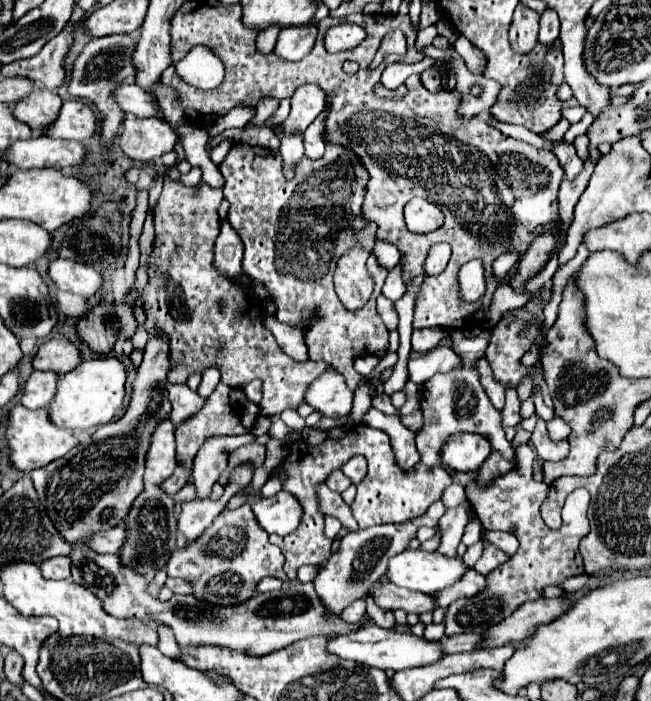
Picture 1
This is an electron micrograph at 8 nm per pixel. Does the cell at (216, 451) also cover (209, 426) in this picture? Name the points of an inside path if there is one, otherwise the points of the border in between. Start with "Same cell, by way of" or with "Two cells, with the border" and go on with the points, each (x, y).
Two cells, with the border (192, 474), (195, 457), (198, 455), (203, 443), (207, 442), (207, 439), (216, 436), (241, 436), (251, 432)

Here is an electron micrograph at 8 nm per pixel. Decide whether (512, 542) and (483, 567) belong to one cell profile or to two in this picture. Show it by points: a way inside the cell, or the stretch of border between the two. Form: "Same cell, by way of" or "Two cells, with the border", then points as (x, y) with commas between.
Two cells, with the border (484, 542), (495, 545), (501, 551), (507, 552), (507, 555), (510, 557)

